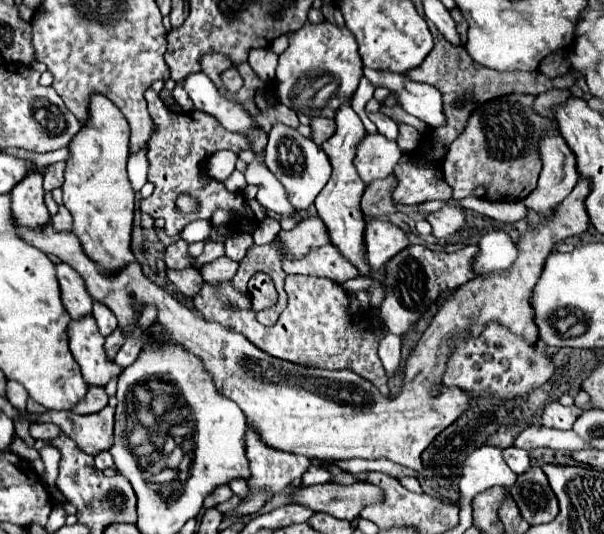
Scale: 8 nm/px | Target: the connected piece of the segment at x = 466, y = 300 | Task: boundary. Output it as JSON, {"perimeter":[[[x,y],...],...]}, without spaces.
{"perimeter":[[[584,179],[578,181],[578,185],[574,187],[574,191],[558,205],[558,209],[554,211],[554,215],[546,221],[540,221],[538,225],[534,225],[532,229],[528,229],[518,241],[518,257],[512,263],[510,269],[506,271],[496,271],[484,277],[476,277],[472,281],[468,281],[464,287],[452,291],[440,305],[438,313],[434,315],[430,327],[424,331],[422,339],[418,341],[416,349],[408,355],[406,365],[404,365],[404,377],[402,377],[402,387],[400,387],[400,395],[394,399],[384,399],[380,395],[380,391],[366,379],[358,377],[352,371],[328,371],[328,369],[316,369],[316,367],[300,367],[282,359],[276,359],[264,351],[260,351],[256,345],[252,345],[244,335],[234,333],[232,329],[220,325],[220,323],[208,323],[204,321],[200,315],[196,315],[194,311],[190,311],[186,305],[182,305],[178,299],[174,299],[168,291],[164,291],[162,287],[158,287],[156,283],[152,283],[148,277],[144,277],[140,265],[134,261],[130,263],[124,271],[120,271],[114,277],[104,277],[98,273],[96,263],[92,259],[88,259],[88,255],[84,253],[78,237],[72,231],[64,231],[64,233],[56,233],[52,231],[52,223],[48,223],[48,227],[44,231],[28,231],[26,227],[16,227],[16,233],[20,235],[20,239],[24,239],[26,243],[34,245],[36,249],[44,251],[46,255],[56,255],[58,259],[62,259],[64,263],[68,263],[72,269],[76,269],[82,279],[86,281],[86,287],[92,295],[94,301],[104,303],[106,307],[110,307],[118,319],[118,325],[124,327],[124,335],[130,337],[134,325],[132,321],[138,319],[136,311],[132,309],[132,305],[138,301],[142,305],[156,305],[158,307],[158,321],[160,325],[166,329],[166,333],[178,341],[180,345],[184,345],[186,351],[198,355],[208,373],[214,377],[216,389],[220,393],[224,393],[228,399],[232,399],[246,415],[248,425],[256,425],[260,431],[260,437],[264,439],[264,443],[270,443],[270,447],[276,447],[280,451],[290,451],[296,455],[306,455],[312,459],[352,459],[352,457],[360,457],[360,459],[390,459],[398,465],[410,467],[414,471],[422,471],[422,451],[428,447],[428,443],[432,443],[432,439],[444,431],[444,427],[448,427],[450,423],[454,423],[454,419],[458,419],[466,409],[468,409],[468,395],[462,395],[462,391],[448,391],[446,387],[442,387],[442,395],[432,397],[430,395],[430,387],[434,383],[440,383],[440,375],[444,373],[444,363],[448,361],[448,343],[456,337],[468,337],[468,335],[480,335],[480,331],[484,329],[486,323],[496,321],[500,325],[506,325],[510,331],[514,331],[516,335],[524,335],[528,341],[536,341],[538,339],[538,327],[534,323],[534,309],[530,303],[532,297],[532,289],[536,287],[540,273],[544,269],[544,263],[548,259],[548,255],[552,253],[554,245],[558,241],[564,241],[568,237],[580,235],[588,229],[588,213],[584,211],[584,195],[588,195],[588,183],[584,183]]]}

